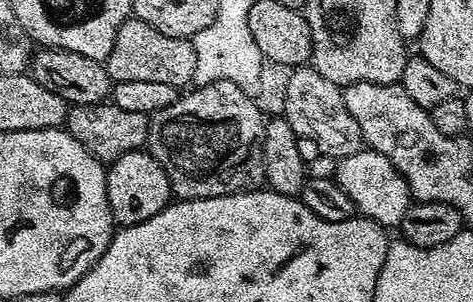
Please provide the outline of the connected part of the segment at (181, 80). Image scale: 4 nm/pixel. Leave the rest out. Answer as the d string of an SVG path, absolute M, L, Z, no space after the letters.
M128 17L121 25L121 29L117 29L117 37L113 37L113 49L109 49L105 66L108 77L115 83L157 81L164 85L173 85L176 89L183 89L194 84L197 53L194 52L191 39L169 37L153 29L153 25L145 25L145 21Z

